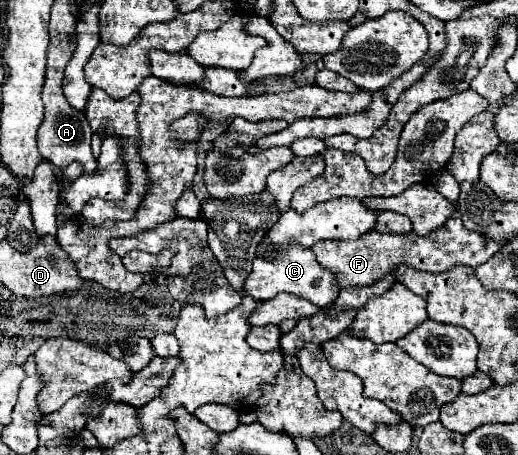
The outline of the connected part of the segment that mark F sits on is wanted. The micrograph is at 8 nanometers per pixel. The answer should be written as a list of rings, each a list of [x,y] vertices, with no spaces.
[[[451,216],[443,226],[439,226],[427,236],[413,234],[413,246],[407,234],[381,234],[377,230],[371,230],[363,234],[359,240],[321,240],[311,250],[317,262],[321,264],[321,268],[335,274],[339,288],[353,288],[353,286],[361,288],[379,282],[399,266],[411,266],[413,270],[431,272],[431,274],[441,274],[457,264],[477,268],[483,262],[487,262],[487,258],[495,254],[499,248],[501,246],[497,242],[483,238],[473,230],[467,230],[459,216]]]

